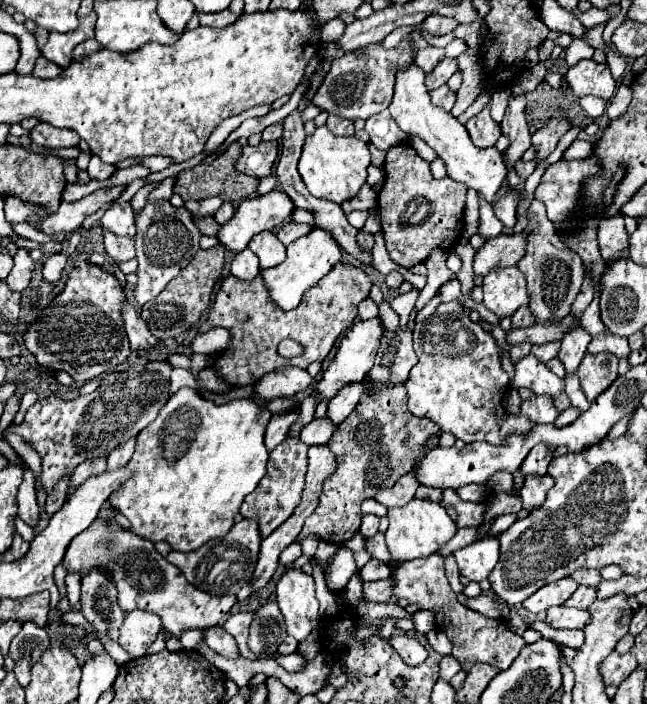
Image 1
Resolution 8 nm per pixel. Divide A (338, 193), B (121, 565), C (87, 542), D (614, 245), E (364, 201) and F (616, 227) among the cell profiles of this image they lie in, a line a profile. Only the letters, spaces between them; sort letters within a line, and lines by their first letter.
A
B C
D F
E

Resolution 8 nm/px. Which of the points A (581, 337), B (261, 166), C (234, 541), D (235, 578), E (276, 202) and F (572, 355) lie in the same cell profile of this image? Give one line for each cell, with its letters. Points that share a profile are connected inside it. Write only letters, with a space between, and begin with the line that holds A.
A F
B
C D
E

